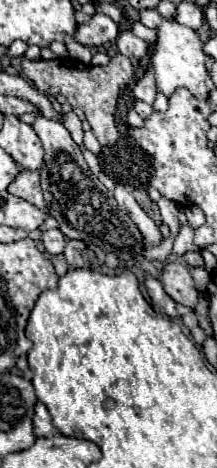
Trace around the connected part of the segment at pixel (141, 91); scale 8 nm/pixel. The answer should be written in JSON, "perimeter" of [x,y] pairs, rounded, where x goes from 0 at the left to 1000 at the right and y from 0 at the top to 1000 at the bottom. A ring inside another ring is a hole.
{"perimeter":[[[687,150],[650,171],[631,171],[631,184],[622,184],[622,209],[631,209],[631,214],[659,214],[659,218],[677,218],[677,222],[705,222],[714,201],[724,201],[714,162],[705,162],[705,154]]]}

